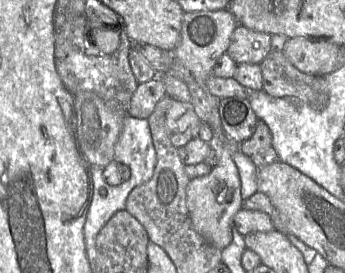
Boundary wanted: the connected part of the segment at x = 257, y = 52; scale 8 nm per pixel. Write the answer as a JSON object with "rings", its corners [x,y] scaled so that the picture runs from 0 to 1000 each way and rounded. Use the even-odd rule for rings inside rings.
{"rings":[[[687,88],[655,198],[687,238],[754,234],[786,187],[786,128]]]}

